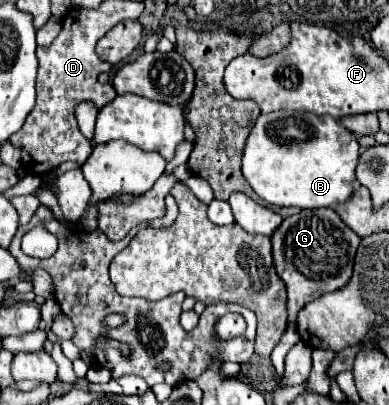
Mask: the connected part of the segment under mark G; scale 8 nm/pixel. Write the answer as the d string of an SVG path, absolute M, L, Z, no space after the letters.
M305 209L293 217L283 219L281 227L273 233L273 263L279 277L287 285L287 311L291 325L297 313L313 299L345 287L353 275L355 251L361 237L353 233L335 209Z

